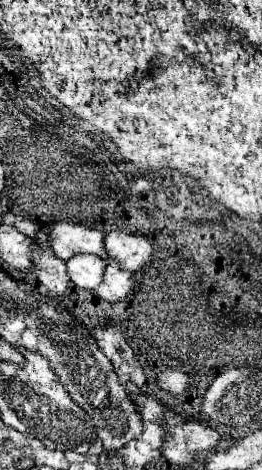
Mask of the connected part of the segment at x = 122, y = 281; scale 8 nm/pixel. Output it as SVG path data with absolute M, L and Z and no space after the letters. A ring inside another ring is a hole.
M110 261L104 271L104 279L94 289L94 293L104 301L116 303L122 301L132 291L132 285L134 285L132 273L120 269L120 265L116 261Z

